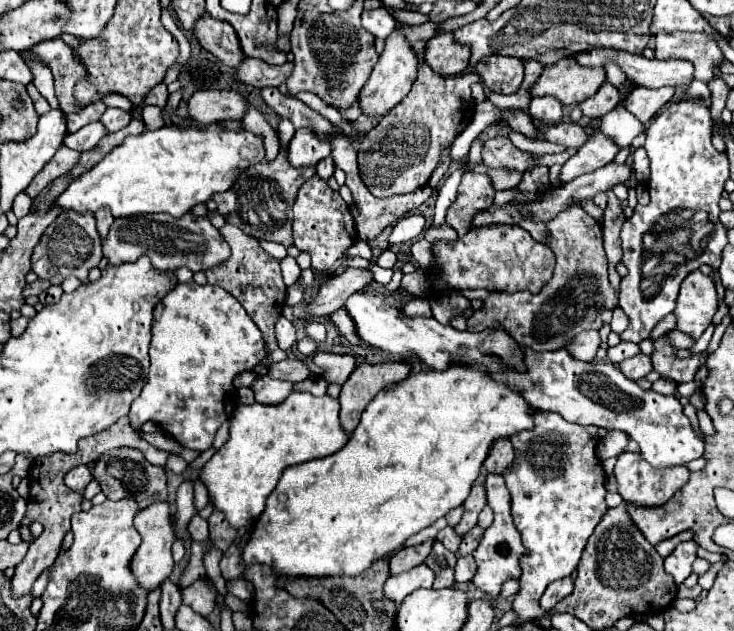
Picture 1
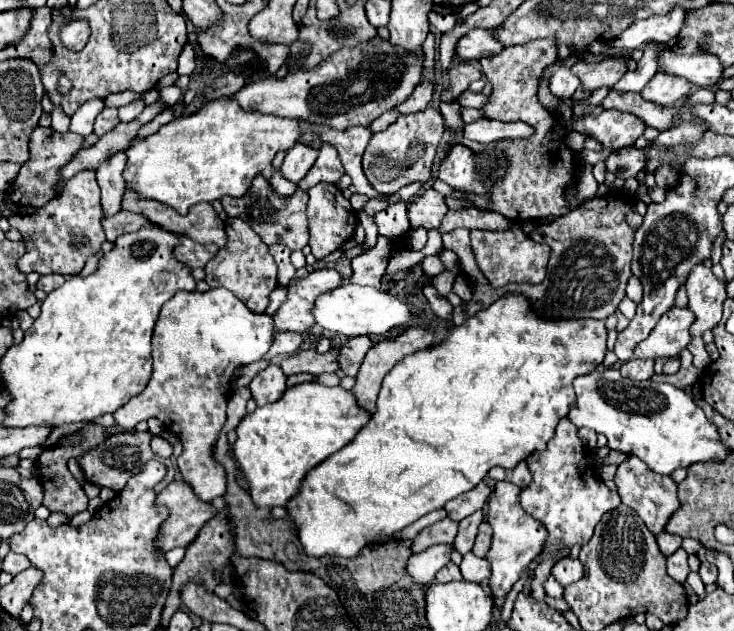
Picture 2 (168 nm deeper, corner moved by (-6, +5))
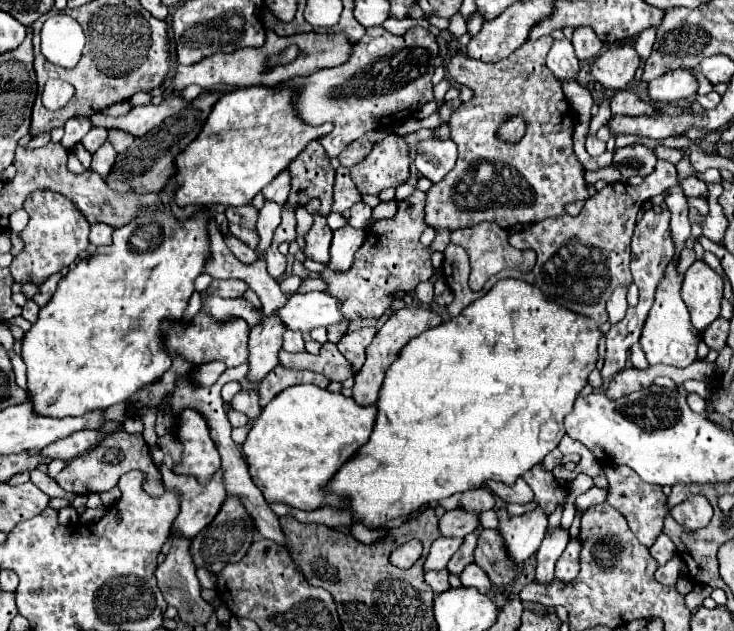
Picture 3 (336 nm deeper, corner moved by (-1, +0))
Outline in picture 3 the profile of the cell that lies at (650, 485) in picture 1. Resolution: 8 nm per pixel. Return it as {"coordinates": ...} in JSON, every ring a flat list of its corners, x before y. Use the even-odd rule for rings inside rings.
{"coordinates":[[605,466,605,476,609,480,607,504,611,504,613,508,617,508,627,518,629,528,633,530,633,534,639,538,639,542,643,546,649,548,655,542,655,538,661,534,661,530,663,530,663,518,669,514,667,496,663,494,663,490,659,486,643,482,627,466]]}

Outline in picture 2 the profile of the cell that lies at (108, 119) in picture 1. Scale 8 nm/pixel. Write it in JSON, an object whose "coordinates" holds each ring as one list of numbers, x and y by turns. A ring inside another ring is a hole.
{"coordinates":[[106,107,106,109,100,111,100,115,94,121,94,133,98,137,102,137,108,131,112,131,116,125,118,125,118,121,116,121,116,109,114,107]]}

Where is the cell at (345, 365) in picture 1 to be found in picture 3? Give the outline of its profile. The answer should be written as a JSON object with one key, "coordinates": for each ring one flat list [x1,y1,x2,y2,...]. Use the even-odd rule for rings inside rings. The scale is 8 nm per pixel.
{"coordinates":[[359,328,359,330,347,332,339,340,339,352,351,362,355,372,359,372,359,368,363,366,363,362,365,362,365,348,371,344,375,332,377,332,375,328]]}

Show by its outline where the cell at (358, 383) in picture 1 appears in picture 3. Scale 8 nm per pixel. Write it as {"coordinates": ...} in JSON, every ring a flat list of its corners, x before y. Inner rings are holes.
{"coordinates":[[403,308,397,310,389,316,389,320,383,324,383,328,375,334,373,342,367,346,367,360,363,364,363,368,355,374,355,384,353,384,353,400,361,406,371,406,377,402,379,398,379,388,383,384,383,376,387,372,387,368,397,360,399,352,403,346,407,346,409,340,413,340,415,336,419,336,425,330,431,330,435,326,441,324,441,316,433,310,427,308]]}

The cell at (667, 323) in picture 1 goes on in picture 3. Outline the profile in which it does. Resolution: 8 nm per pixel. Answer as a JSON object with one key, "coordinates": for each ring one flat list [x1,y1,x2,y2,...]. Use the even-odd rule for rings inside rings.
{"coordinates":[[683,248,683,250,681,250,681,256,679,256,679,264,677,264,677,272,679,272,679,276,683,276,685,270,687,270,693,262,695,262,695,252]]}

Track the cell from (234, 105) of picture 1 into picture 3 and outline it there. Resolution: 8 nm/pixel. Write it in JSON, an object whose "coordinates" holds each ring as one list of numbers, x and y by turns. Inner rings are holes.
{"coordinates":[[377,26,367,30,365,36,359,42,355,42,351,50,351,58,345,64,333,66,327,70,317,70,315,74,309,74,309,76,291,78,287,82,281,82,281,86,291,86,291,90,295,90,295,112,299,114,299,118,303,118,303,122,311,122,311,126,317,126,317,124,321,126,323,122,333,124,333,132,319,138,319,142,325,148,329,158,337,158,339,152,349,142,367,134,377,124,391,124,393,120,403,122,425,102,433,100,431,78,433,78,437,56,439,56,439,46,435,36,429,30,421,26,413,26,403,36,393,36,383,26]]}

